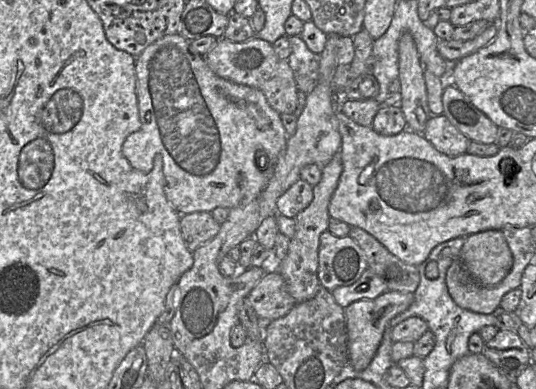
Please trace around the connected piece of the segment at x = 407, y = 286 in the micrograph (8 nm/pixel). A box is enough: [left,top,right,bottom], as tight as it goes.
[349,227,420,292]

